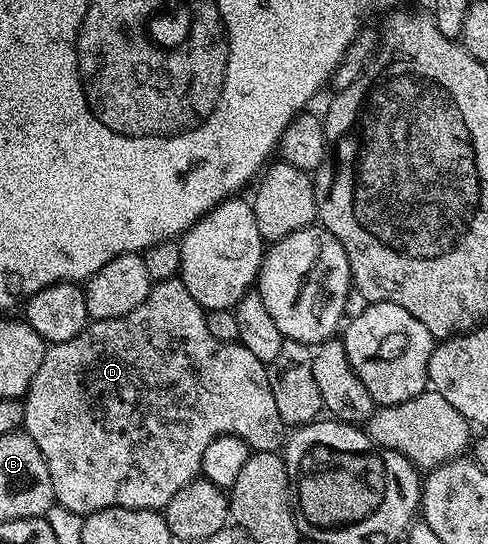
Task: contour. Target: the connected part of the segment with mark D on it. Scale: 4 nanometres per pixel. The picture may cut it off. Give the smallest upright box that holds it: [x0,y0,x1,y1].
[22,279,284,518]

